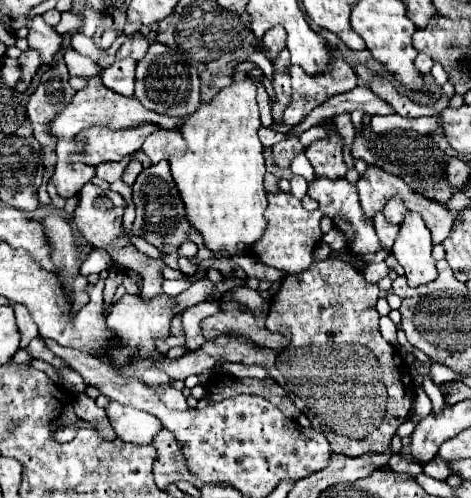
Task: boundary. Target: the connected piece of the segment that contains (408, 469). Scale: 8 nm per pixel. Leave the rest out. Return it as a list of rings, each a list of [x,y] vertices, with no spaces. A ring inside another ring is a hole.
[[[400,454],[390,456],[390,460],[388,460],[388,468],[394,470],[394,472],[404,472],[404,474],[412,474],[412,476],[416,476],[416,474],[422,472],[422,464],[414,464],[414,462],[406,460],[406,458],[400,456]]]

